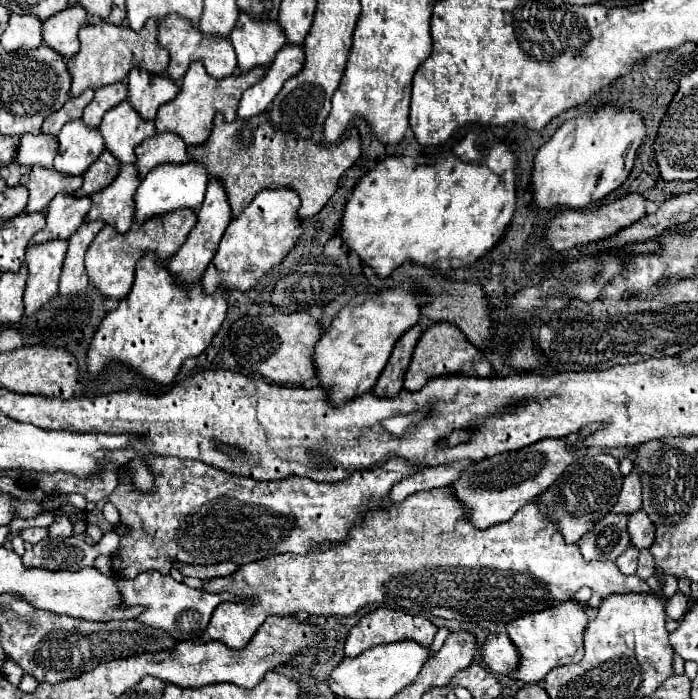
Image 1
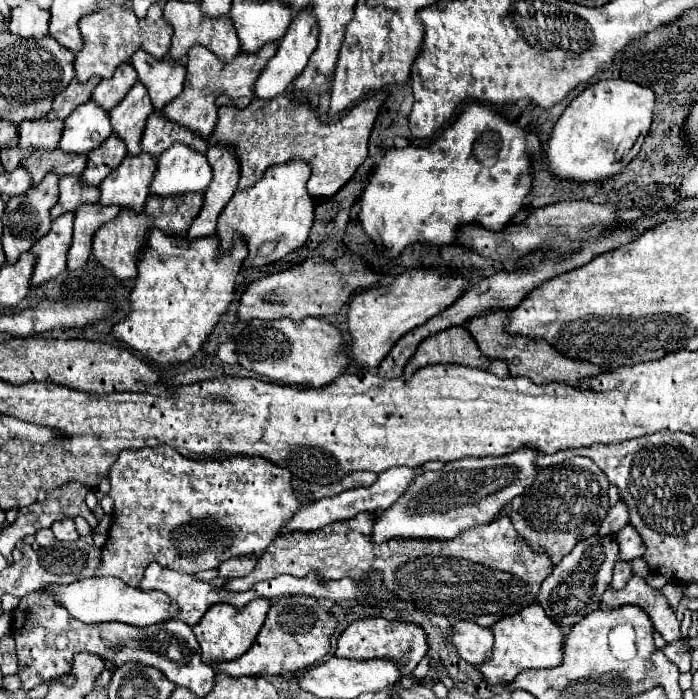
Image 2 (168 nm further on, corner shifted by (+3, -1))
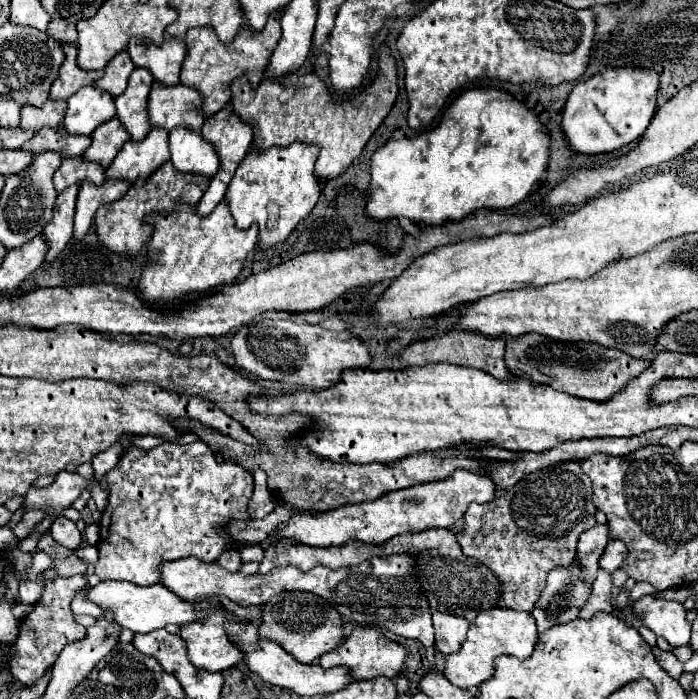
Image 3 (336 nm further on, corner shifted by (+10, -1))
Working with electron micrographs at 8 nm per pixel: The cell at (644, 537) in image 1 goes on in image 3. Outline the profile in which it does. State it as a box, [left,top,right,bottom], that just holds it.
[600,539,626,573]

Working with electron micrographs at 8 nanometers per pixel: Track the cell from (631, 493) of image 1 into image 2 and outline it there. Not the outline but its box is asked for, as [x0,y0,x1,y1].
[599,501,629,535]

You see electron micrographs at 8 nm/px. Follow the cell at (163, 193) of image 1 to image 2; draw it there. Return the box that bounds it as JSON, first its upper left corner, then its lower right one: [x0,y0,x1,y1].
[149,143,211,197]

